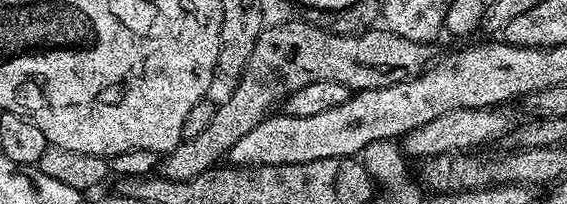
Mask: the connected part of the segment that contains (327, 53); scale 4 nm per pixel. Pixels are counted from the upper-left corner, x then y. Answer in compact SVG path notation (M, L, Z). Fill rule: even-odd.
M303 20L271 26L261 30L254 44L254 52L250 52L248 66L235 83L236 91L224 103L221 101L217 105L210 125L199 136L178 143L172 153L163 159L163 177L172 182L190 180L223 163L230 148L234 148L234 144L238 144L246 132L258 128L261 120L269 117L274 108L298 92L298 88L306 88L306 84L334 80L334 84L346 84L352 92L386 88L390 84L416 78L428 69L434 58L433 47L429 43L406 40L406 36L398 36L387 28L338 34L324 31Z

